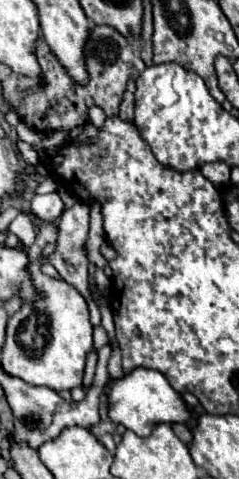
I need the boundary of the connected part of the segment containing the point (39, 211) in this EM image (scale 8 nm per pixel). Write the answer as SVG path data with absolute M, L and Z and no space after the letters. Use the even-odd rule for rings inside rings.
M56 192L32 198L32 214L42 222L54 222L62 216L62 212L64 204Z

